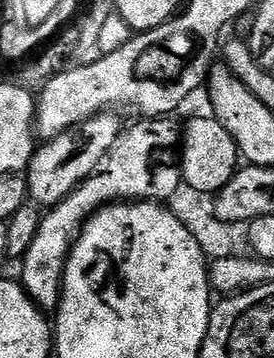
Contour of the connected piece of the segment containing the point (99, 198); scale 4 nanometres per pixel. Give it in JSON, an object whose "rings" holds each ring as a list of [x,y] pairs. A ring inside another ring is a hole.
{"rings":[[[168,119],[141,120],[139,122],[141,125],[134,126],[129,134],[127,132],[121,138],[119,144],[107,158],[106,168],[90,177],[65,201],[61,201],[59,205],[55,206],[49,212],[52,213],[49,217],[47,214],[41,220],[38,235],[22,262],[22,268],[24,268],[22,284],[39,309],[52,311],[59,306],[60,294],[64,287],[64,265],[67,264],[68,257],[76,246],[76,241],[80,238],[80,233],[87,225],[89,217],[95,216],[101,209],[113,203],[164,203],[167,202],[167,197],[174,196],[179,189],[182,189],[182,165],[178,160],[178,150],[182,145],[182,133],[181,130],[176,130],[170,122],[171,120]]]}

